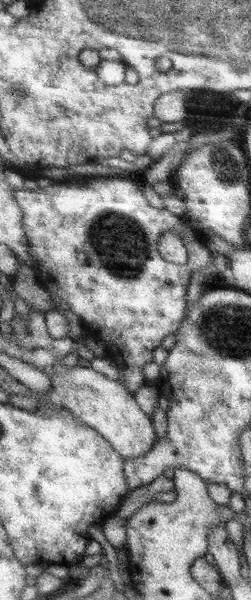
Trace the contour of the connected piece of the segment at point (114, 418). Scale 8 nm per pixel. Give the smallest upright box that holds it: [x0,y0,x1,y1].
[53,366,160,460]

